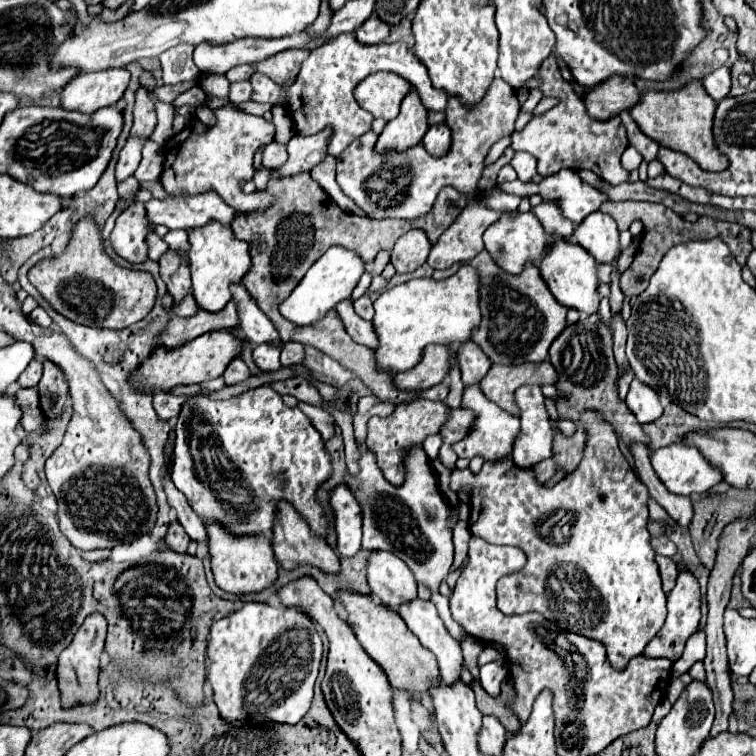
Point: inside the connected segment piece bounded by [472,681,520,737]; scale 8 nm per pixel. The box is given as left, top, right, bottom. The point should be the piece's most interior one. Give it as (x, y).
(496, 706)

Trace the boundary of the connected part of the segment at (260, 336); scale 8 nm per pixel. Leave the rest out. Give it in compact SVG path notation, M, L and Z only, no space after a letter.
M242 283L232 285L232 293L234 293L234 301L240 307L240 331L246 335L246 339L252 345L268 343L274 347L282 347L282 339L280 339L276 327L256 307L252 297L248 297L248 291L242 287Z

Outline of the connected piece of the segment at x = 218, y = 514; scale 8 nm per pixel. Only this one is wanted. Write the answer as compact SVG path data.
M270 385L246 391L226 401L212 401L204 393L188 397L188 403L178 417L172 483L184 493L186 501L204 525L214 521L236 537L260 533L268 535L278 513L278 503L288 501L308 523L312 535L326 537L328 523L324 519L322 505L316 499L316 489L330 477L332 457L326 451L320 433L298 407L286 407L280 393L276 393Z

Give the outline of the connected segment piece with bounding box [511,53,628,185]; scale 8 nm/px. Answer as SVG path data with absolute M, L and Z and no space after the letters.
M552 53L542 65L538 75L542 77L542 93L546 97L556 97L558 105L546 111L544 115L533 116L526 127L511 135L511 147L514 151L526 151L536 157L538 161L538 175L548 177L558 173L560 169L590 169L598 177L602 177L606 183L618 185L628 179L628 171L620 165L620 155L628 147L626 129L620 119L616 121L596 121L590 119L586 113L584 101L572 91L570 83L566 83L560 75L560 69L556 65L556 55Z

